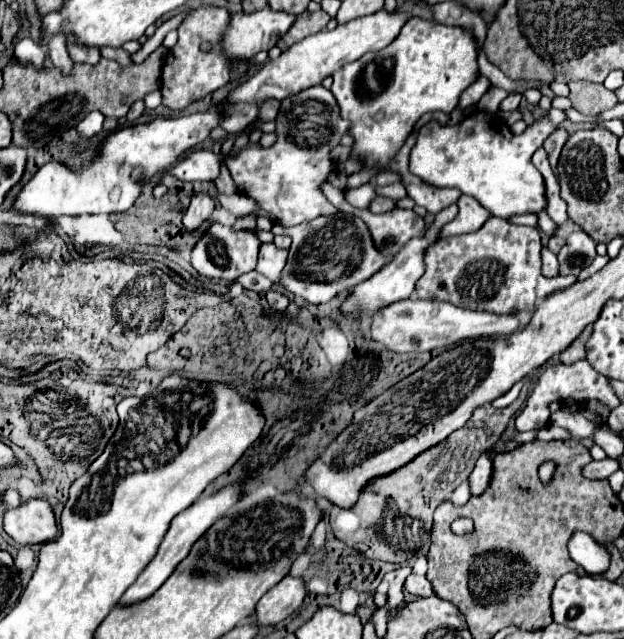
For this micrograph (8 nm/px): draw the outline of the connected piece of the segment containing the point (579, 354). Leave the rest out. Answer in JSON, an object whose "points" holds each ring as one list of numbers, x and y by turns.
{"points":[[586,327,586,329,582,331,582,335,580,335,566,351,560,353,560,361,562,361,562,363,580,361,580,359,586,357,586,339,590,339,590,331,592,331,592,327]]}

